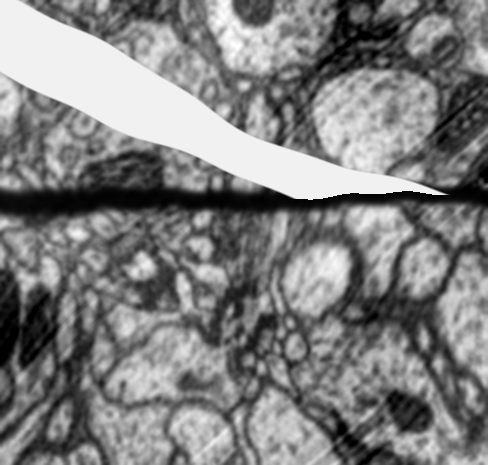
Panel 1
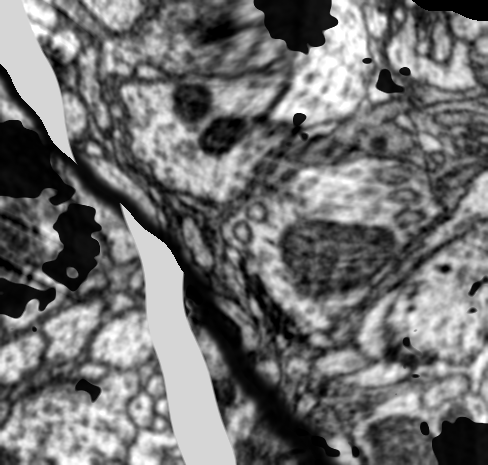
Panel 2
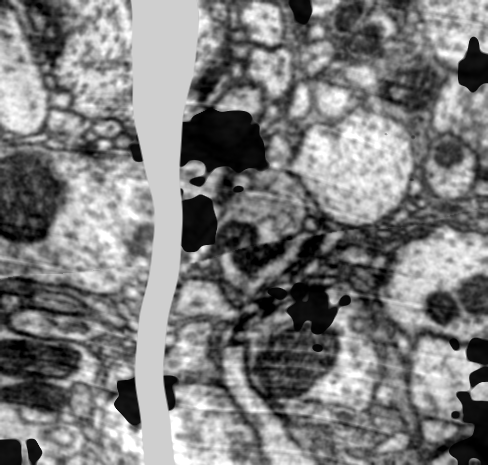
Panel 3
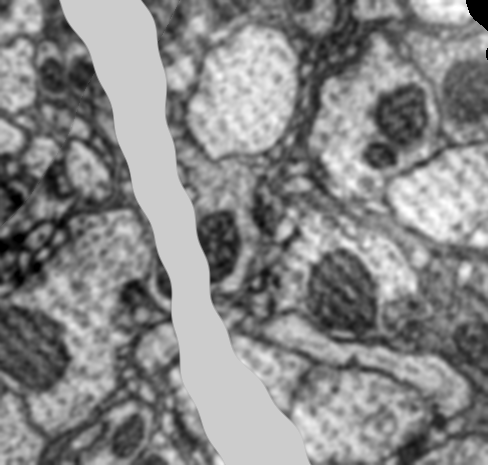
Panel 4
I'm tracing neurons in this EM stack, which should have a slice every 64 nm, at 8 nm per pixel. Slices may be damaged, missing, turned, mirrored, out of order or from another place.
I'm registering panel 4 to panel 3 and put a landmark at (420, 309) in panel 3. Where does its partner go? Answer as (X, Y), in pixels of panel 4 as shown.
(373, 174)

